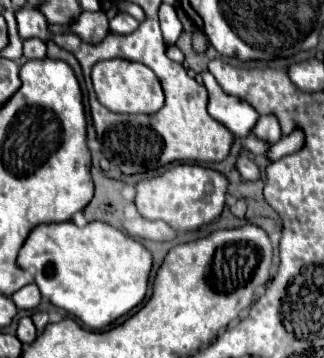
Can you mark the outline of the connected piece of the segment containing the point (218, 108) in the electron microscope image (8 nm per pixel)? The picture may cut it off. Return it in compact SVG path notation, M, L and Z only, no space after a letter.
M204 72L202 78L204 78L204 86L208 90L210 116L214 120L218 120L220 124L224 124L234 136L238 136L238 138L250 136L252 126L258 120L256 110L248 102L226 94L210 72Z

